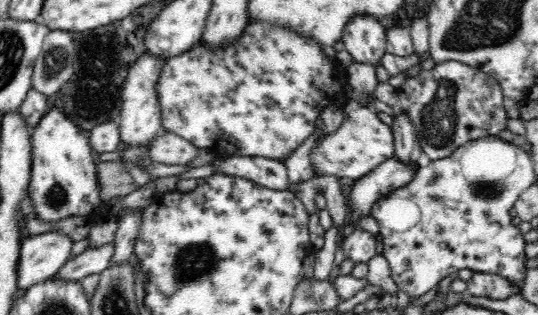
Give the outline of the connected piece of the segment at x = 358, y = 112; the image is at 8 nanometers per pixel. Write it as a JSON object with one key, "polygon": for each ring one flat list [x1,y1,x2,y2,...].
{"polygon":[[349,100,346,106,349,117,337,131,325,135,315,143,310,152,310,163,313,176,333,176,335,178,348,177,358,180,374,171,387,159,394,158,394,138,391,124,386,124,370,107,359,106,355,101]]}

